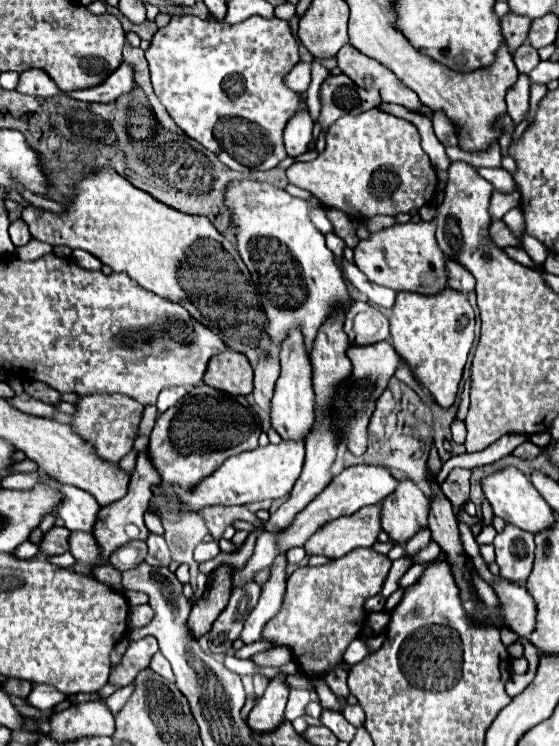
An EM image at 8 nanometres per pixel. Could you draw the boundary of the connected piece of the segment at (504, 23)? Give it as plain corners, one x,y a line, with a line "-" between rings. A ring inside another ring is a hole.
509,12
505,18
501,18
501,32
505,36
505,42
507,42
507,48
511,54
527,40
529,24
531,24
531,20
527,16
517,16
513,12

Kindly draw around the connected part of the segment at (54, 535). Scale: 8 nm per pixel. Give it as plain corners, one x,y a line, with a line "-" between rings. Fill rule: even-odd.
53,526
47,534
43,534
43,540
39,542
39,552
45,556
59,556
59,554
67,552
69,550
67,538
69,538
67,528

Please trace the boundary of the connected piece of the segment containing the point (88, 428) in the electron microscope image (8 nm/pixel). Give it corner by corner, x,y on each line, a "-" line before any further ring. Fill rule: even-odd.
121,394
79,396
75,402
71,428
85,442
93,444
93,448
95,448
97,456
101,456
101,460
119,464
121,458
133,450
133,442
137,438
141,416
143,416
143,406
137,400
129,400
129,396
121,396

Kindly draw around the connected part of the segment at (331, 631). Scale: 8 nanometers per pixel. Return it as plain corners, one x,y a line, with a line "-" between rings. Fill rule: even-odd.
352,550
345,558
331,560
323,566
297,568
287,580
283,610
269,620
263,630
263,638
291,648
307,676
327,674
333,666
343,664
347,644
363,632
363,604
369,596
381,592
389,568
391,560
375,550

